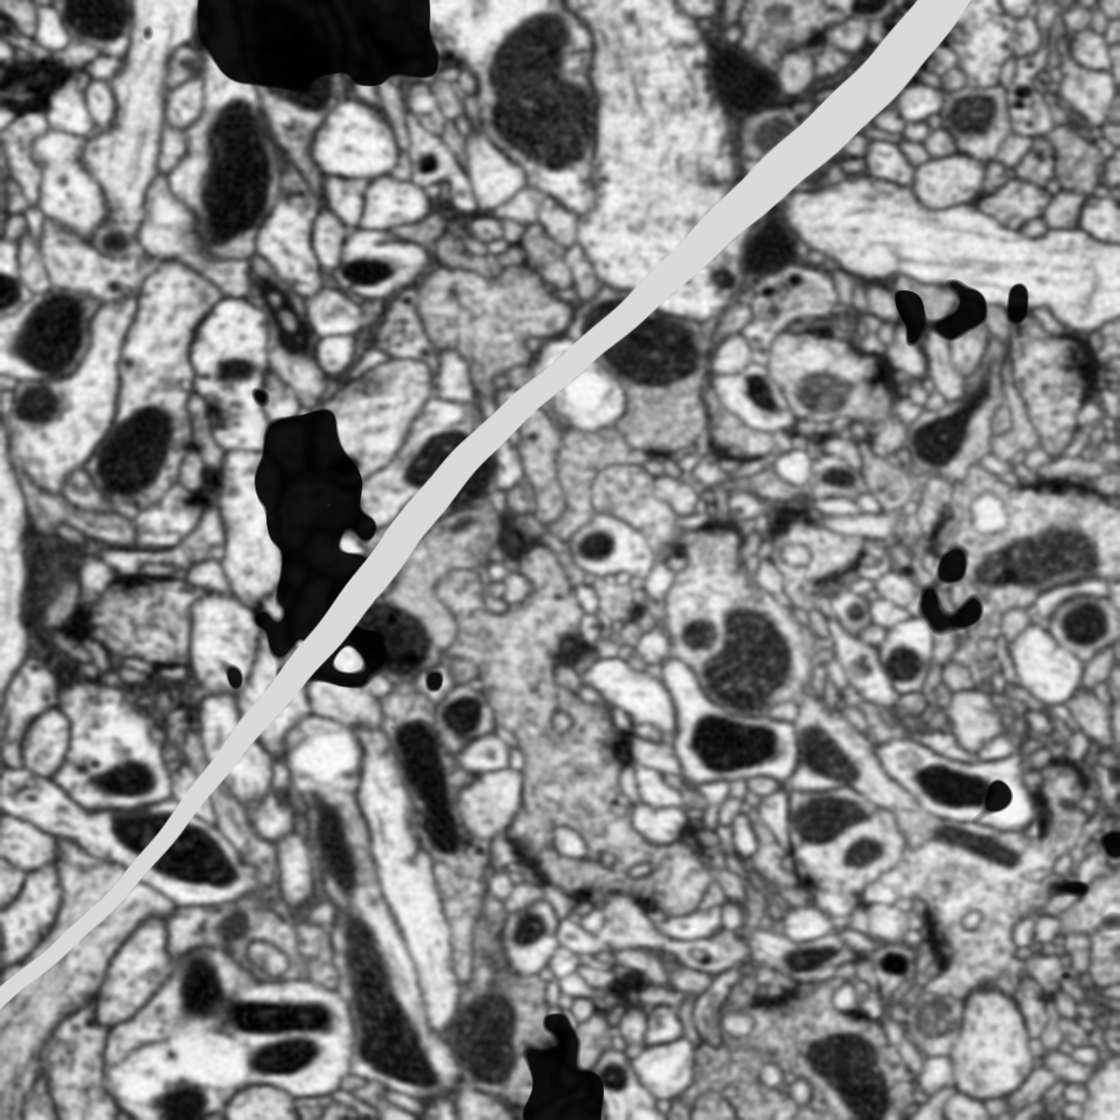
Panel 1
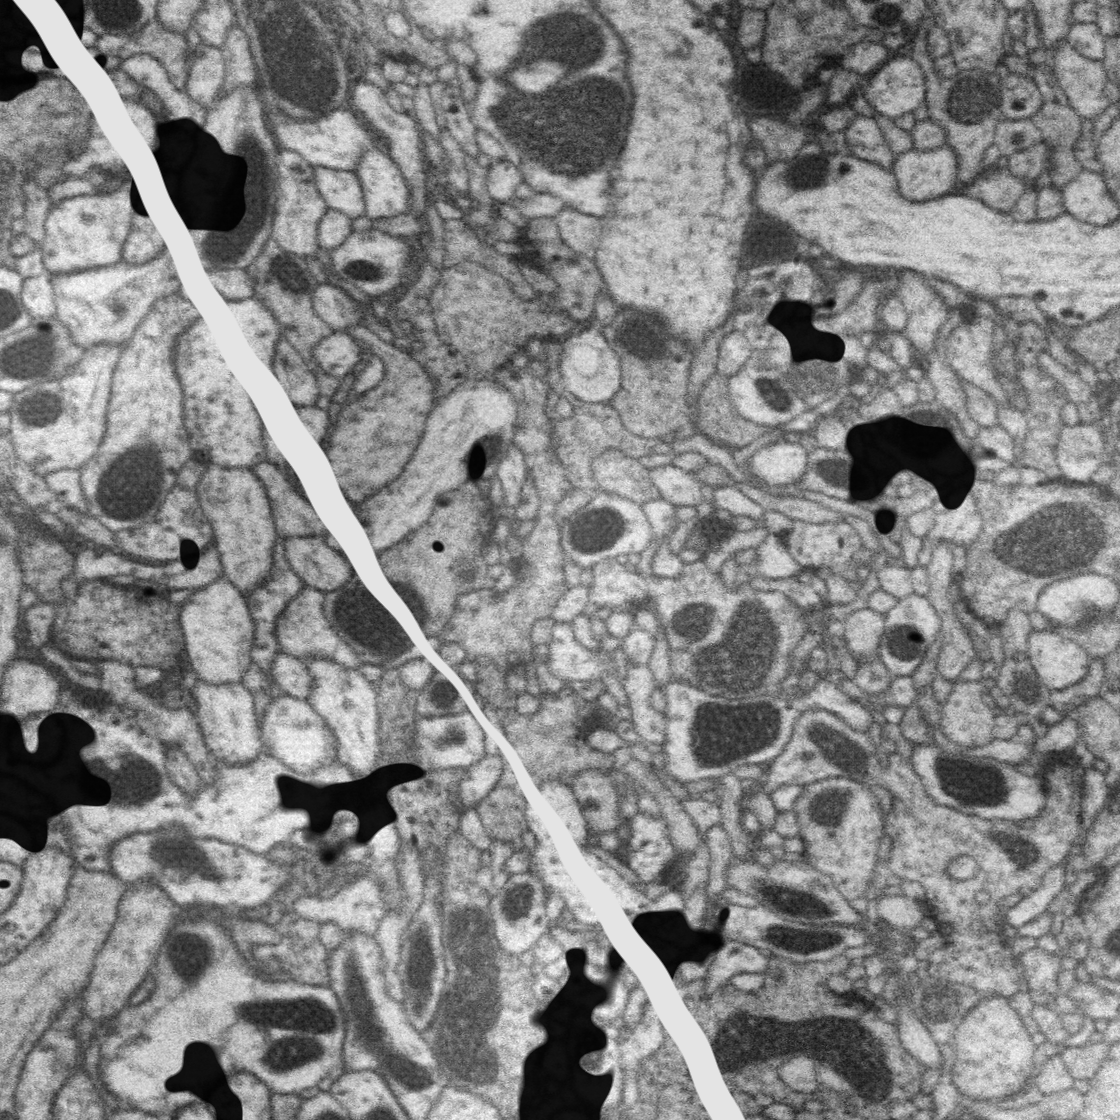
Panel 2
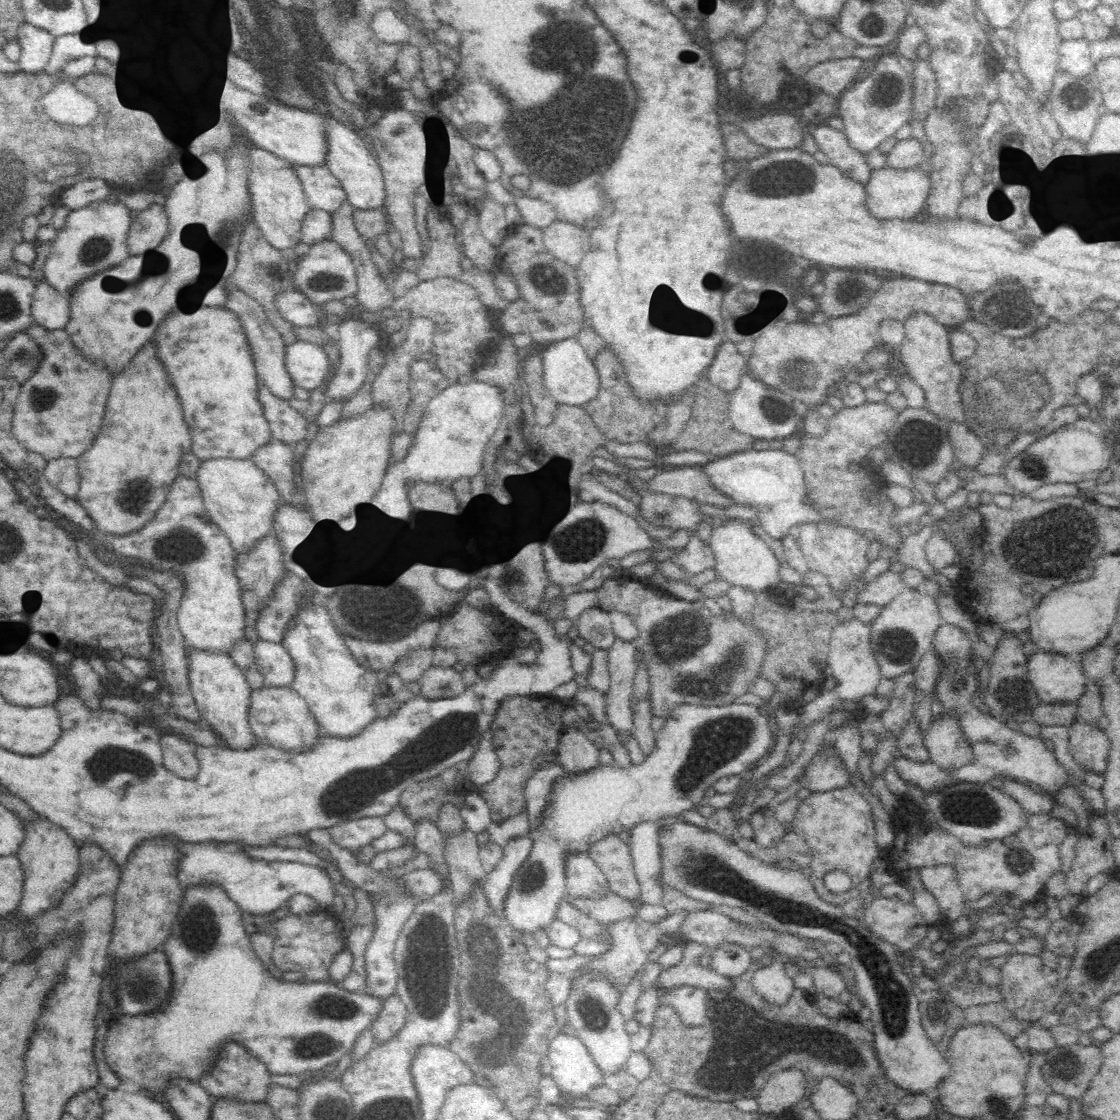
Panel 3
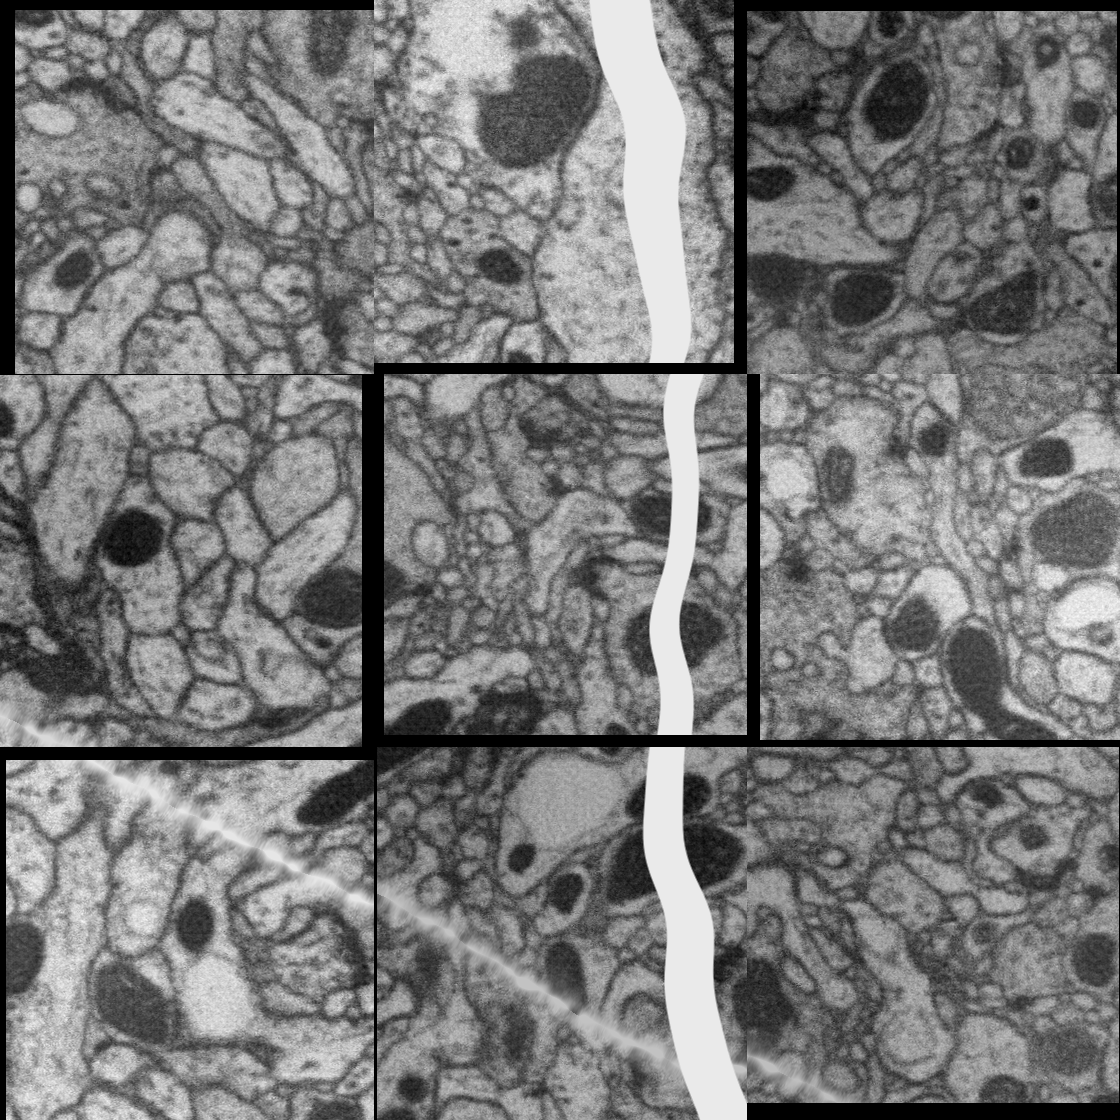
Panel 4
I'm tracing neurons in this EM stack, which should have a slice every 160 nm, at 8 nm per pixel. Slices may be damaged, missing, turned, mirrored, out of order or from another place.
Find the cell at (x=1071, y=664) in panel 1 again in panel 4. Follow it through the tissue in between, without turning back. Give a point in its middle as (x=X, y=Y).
(x=1086, y=680)

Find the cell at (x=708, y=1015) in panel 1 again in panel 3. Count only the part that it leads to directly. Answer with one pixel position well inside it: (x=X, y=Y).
(x=731, y=960)

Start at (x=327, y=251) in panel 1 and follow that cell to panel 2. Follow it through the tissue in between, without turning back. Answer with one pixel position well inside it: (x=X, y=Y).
(x=334, y=229)

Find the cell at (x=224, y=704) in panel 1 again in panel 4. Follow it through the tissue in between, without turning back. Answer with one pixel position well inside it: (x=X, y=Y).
(x=157, y=662)

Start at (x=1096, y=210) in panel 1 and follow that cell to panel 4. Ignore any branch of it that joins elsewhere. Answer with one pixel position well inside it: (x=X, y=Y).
(x=1069, y=210)

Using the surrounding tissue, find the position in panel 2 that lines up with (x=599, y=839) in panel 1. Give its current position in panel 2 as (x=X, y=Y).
(x=595, y=823)

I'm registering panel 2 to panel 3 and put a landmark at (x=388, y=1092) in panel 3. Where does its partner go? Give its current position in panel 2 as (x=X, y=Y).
(x=378, y=1098)

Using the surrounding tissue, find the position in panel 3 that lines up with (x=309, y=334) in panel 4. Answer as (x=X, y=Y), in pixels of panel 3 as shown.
(x=321, y=327)

